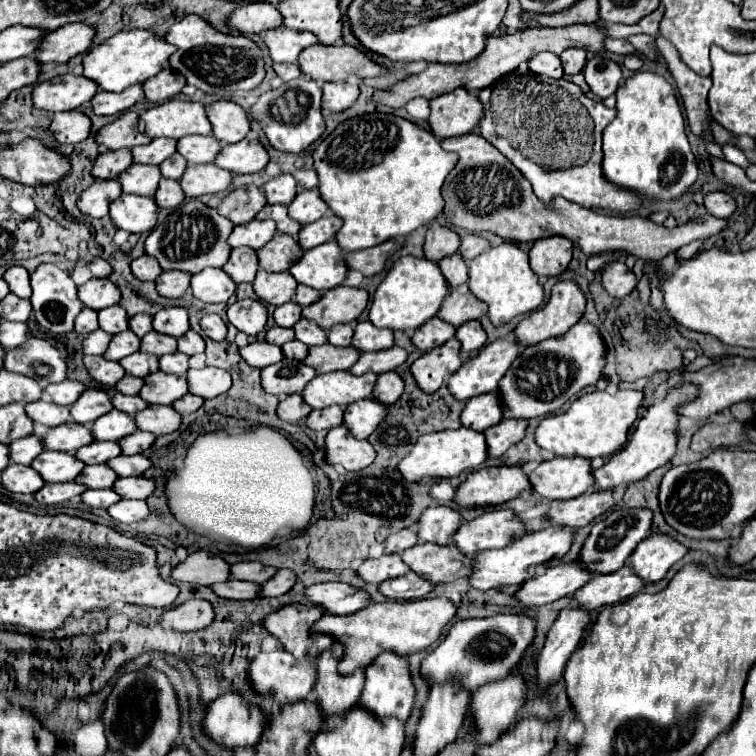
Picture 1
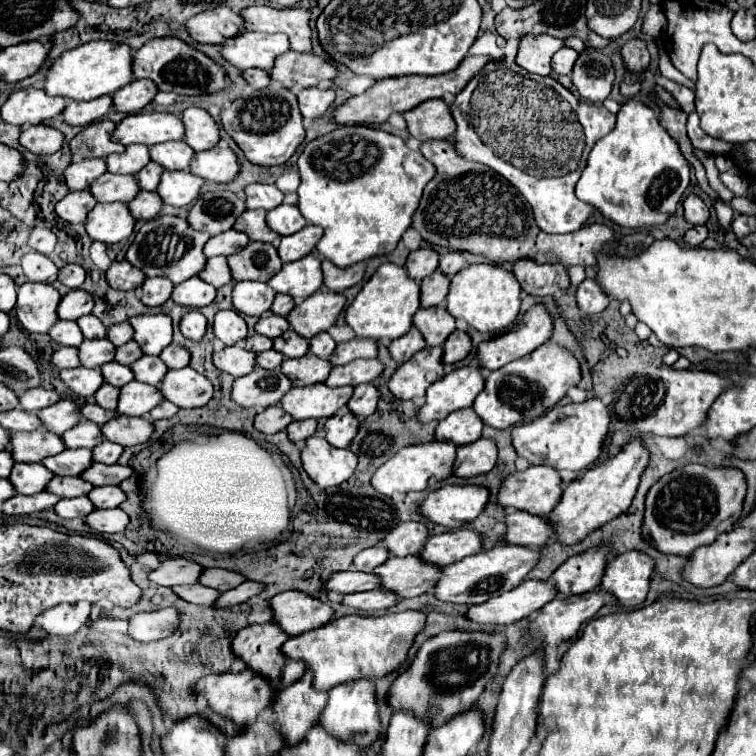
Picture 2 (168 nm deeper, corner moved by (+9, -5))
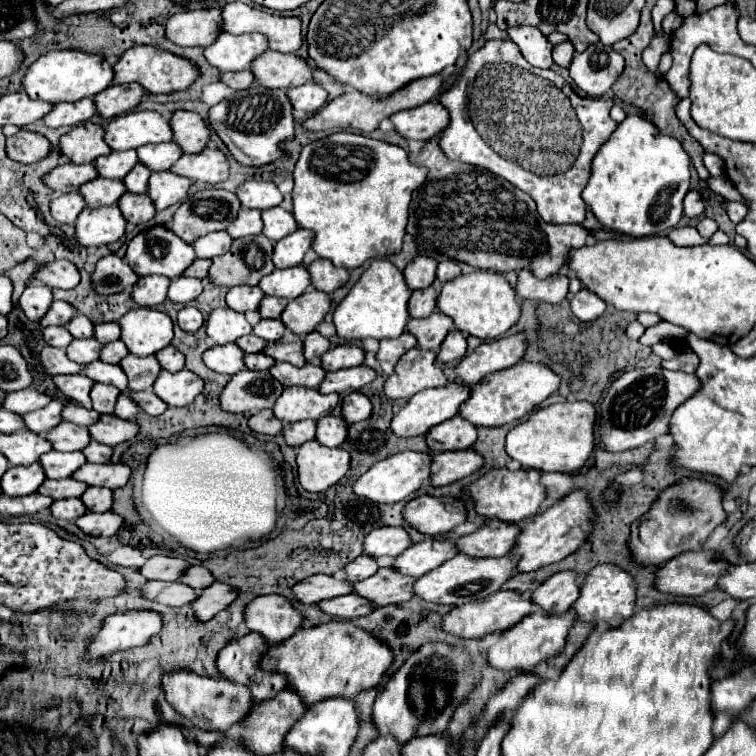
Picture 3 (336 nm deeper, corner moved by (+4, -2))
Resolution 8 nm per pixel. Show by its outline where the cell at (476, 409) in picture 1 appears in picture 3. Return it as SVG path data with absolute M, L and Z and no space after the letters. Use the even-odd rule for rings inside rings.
M454 416L442 424L436 424L428 434L426 442L432 452L456 452L456 450L468 450L476 442L476 428L468 424L468 420ZM438 442L438 444L432 444Z

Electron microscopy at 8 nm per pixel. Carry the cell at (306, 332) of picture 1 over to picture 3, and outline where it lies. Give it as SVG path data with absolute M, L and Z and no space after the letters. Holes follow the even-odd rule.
M286 330L278 342L268 342L262 352L266 356L272 356L276 362L288 362L294 366L306 364L304 354L302 354L302 338L292 334L290 330Z

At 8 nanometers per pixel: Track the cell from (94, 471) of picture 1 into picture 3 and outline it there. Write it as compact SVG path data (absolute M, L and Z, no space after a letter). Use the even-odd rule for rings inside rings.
M64 478L64 480L44 480L38 492L44 496L52 496L52 500L62 500L62 498L78 498L86 488L88 486L84 482Z

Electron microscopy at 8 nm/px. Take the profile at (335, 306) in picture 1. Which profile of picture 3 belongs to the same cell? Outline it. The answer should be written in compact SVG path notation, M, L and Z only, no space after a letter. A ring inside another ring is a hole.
M310 288L306 294L288 302L280 320L294 334L306 336L306 334L314 332L316 324L324 320L328 310L330 310L330 296L320 292L320 290Z

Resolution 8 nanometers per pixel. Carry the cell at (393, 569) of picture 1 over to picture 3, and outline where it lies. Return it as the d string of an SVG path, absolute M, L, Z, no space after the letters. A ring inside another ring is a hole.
M316 574L308 580L302 580L300 584L292 586L292 592L300 604L318 604L320 600L350 594L352 584L346 580L336 580L334 576Z

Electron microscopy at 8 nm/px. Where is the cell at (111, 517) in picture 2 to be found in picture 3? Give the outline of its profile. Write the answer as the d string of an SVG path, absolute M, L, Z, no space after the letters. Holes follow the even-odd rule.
M110 510L102 514L86 512L74 524L88 536L114 536L122 526L122 518Z

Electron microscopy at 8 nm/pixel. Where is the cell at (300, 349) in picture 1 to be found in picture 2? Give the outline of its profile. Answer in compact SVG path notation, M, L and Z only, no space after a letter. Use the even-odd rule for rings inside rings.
M275 349L257 353L257 365L263 367L263 369L277 369L277 367L281 367L283 359L285 359L285 357L279 355L279 351L275 351Z

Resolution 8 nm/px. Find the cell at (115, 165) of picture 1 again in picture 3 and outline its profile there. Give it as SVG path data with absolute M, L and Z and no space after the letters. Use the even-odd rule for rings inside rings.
M62 164L58 168L54 168L52 172L44 174L44 184L48 188L52 188L54 192L76 192L82 184L86 184L88 180L94 180L98 176L94 164Z

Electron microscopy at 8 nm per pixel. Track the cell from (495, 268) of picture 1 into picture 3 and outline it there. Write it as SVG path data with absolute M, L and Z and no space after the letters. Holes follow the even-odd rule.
M476 270L472 274L464 274L446 282L436 298L436 308L442 314L450 316L460 332L482 340L500 338L520 318L520 306L516 302L514 288L506 282L502 274L484 270Z

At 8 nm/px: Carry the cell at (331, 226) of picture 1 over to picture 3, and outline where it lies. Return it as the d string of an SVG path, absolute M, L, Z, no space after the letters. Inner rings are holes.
M298 228L290 236L278 240L274 244L274 256L272 256L272 262L276 264L276 268L298 266L302 262L304 254L310 250L312 238L314 238L312 232Z

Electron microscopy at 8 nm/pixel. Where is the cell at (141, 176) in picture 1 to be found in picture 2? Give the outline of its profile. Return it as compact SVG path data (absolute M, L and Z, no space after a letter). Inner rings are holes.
M103 173L99 179L95 179L95 183L91 183L89 189L99 203L107 201L129 203L139 193L139 183L135 183L135 175Z

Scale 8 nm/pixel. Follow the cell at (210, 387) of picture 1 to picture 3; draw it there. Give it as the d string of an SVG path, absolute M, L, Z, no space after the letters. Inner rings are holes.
M162 370L154 382L154 392L160 400L164 400L168 406L186 406L190 404L204 388L204 382L188 372L176 372L170 374L166 370Z

